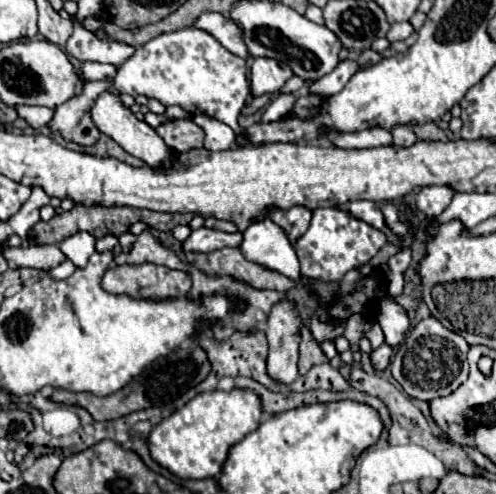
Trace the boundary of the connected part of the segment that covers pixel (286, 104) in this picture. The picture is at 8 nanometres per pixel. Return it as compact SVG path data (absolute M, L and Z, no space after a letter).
M281 94L279 98L275 98L267 106L267 110L261 116L261 122L263 124L269 124L269 122L275 122L275 120L281 120L291 110L293 102L295 102L295 94Z

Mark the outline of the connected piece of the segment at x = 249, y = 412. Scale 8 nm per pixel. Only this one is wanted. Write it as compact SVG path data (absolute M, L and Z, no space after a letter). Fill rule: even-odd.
M233 388L229 392L215 390L197 394L181 410L161 420L149 434L149 450L155 462L169 468L179 478L215 478L223 470L229 448L239 444L247 432L259 426L263 414L261 400L249 388Z

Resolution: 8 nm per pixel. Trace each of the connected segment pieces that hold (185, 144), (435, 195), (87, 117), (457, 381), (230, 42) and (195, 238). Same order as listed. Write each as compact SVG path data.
M169 120L157 128L157 134L173 150L191 150L203 146L203 130L187 120Z
M425 186L417 194L415 206L421 214L435 218L447 208L453 194L455 194L455 190L451 186Z
M85 80L83 92L63 102L55 110L55 116L49 122L51 134L53 136L61 134L65 142L73 140L83 146L95 144L101 132L95 128L91 120L91 104L95 104L99 92L107 92L109 88L111 88L109 80Z
M431 316L427 320L421 320L411 330L407 340L399 344L389 364L389 370L411 398L429 402L439 396L449 396L467 380L467 372L469 372L467 352L469 352L469 344L465 342L465 338L453 330L447 330L437 318Z
M203 12L195 22L193 28L205 30L211 36L215 36L215 40L219 40L219 44L223 44L223 48L227 48L231 54L235 56L247 56L247 48L243 44L241 38L241 30L237 24L233 24L229 18L225 18L223 14L215 14L215 12Z
M201 226L199 230L193 230L191 236L183 242L183 250L185 252L213 252L225 246L241 246L243 242L243 234L241 232L219 232L219 230L211 230Z

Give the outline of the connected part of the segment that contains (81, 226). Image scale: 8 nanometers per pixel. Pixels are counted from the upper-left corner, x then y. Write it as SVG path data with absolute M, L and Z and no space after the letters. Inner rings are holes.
M75 204L69 212L63 212L63 214L55 214L49 222L37 222L35 228L33 228L33 244L59 244L63 238L75 234L77 230L85 230L89 234L93 234L95 238L101 238L105 234L115 234L115 236L121 236L123 232L129 230L131 224L143 220L147 222L153 230L165 230L169 232L173 226L177 224L189 224L191 220L195 218L195 214L189 214L189 212L175 212L175 214L169 214L169 212L153 212L153 210L143 210L143 208L133 208L133 206L99 206L99 204L93 204L93 206L85 206L85 204Z

